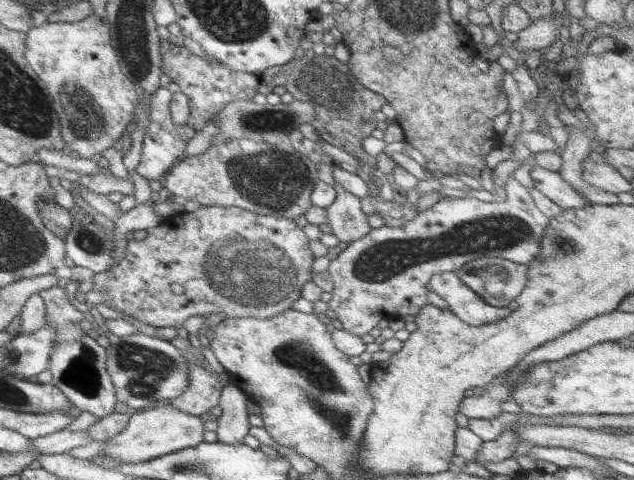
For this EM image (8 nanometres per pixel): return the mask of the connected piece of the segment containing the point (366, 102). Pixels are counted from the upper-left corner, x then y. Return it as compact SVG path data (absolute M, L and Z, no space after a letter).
M306 56L293 58L292 61L285 63L282 67L274 66L272 71L264 70L260 74L262 83L268 85L268 79L272 79L272 85L281 86L286 92L292 94L295 100L312 103L315 109L315 120L311 121L312 127L317 129L322 139L342 151L347 151L356 158L360 168L356 169L356 175L359 175L370 189L371 196L380 195L378 188L372 181L372 176L376 171L377 156L373 152L370 155L362 148L362 139L371 137L370 133L379 126L374 113L387 104L386 99L368 89L365 89L354 78L346 62L341 62L335 57L314 56L308 60Z

